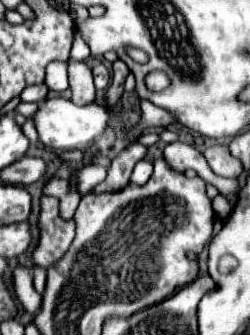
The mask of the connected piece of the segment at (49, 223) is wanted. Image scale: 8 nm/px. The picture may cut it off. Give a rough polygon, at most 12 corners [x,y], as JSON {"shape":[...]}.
{"shape":[[41,197],[33,261],[51,267],[75,237],[59,199]]}

